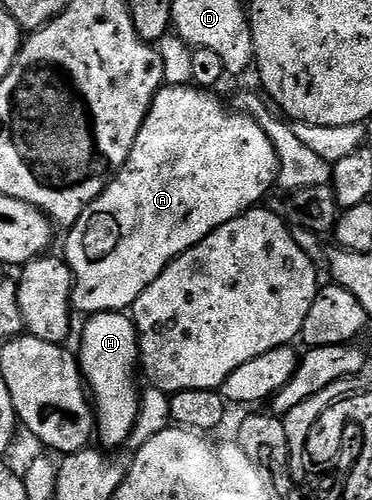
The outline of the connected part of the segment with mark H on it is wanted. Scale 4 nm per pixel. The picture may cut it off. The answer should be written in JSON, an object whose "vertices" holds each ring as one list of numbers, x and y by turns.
{"vertices":[[121,310,93,313,85,321,77,360,81,376,92,394,97,442,100,441,103,448,111,449,131,440,140,414,142,395,134,383,134,371,137,372,139,364,139,337,131,316]]}

